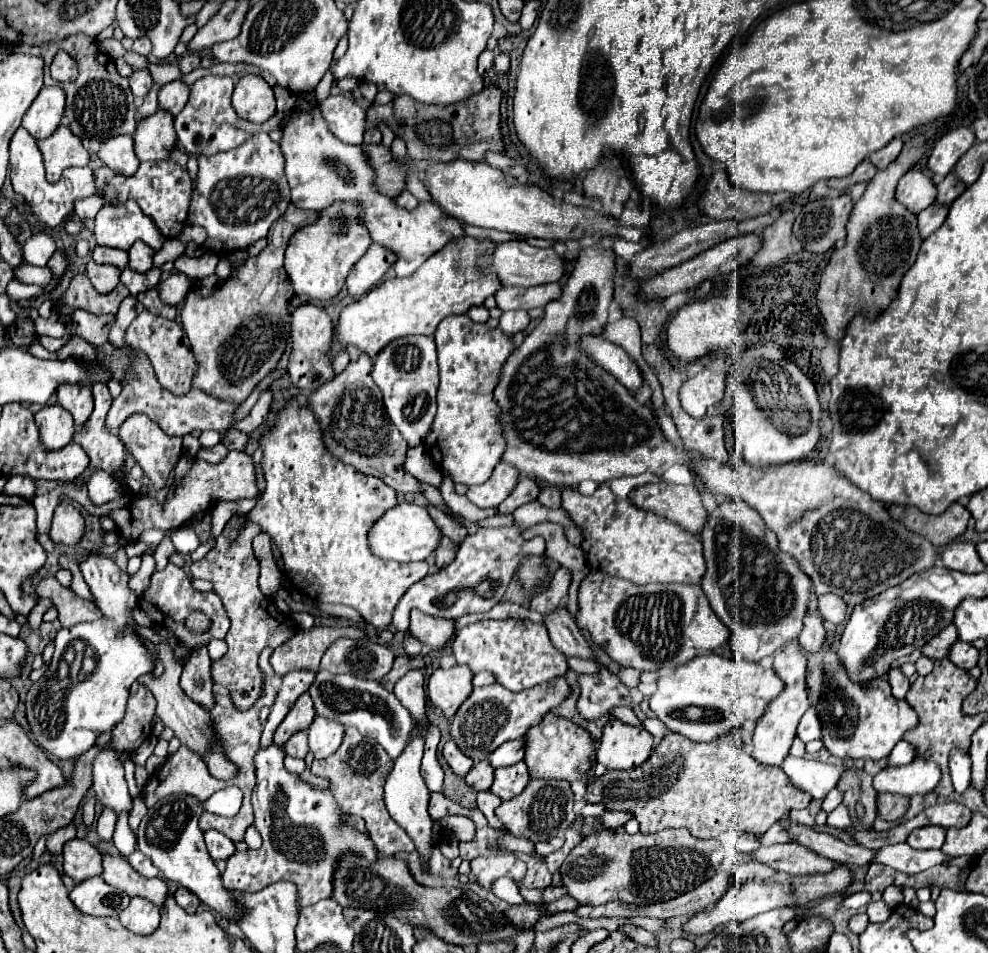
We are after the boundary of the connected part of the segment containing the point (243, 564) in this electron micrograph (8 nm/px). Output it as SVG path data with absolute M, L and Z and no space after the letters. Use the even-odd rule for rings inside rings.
M234 517L228 521L224 533L216 539L216 547L206 553L200 561L194 561L190 571L192 577L208 579L214 583L214 591L220 595L224 609L230 619L230 631L226 635L228 653L212 663L212 679L216 683L224 683L226 689L230 689L234 697L236 709L248 709L256 703L256 699L262 693L262 673L258 669L258 655L264 647L280 647L284 641L288 641L294 635L294 621L280 613L276 609L276 603L272 599L262 597L262 591L258 587L258 559L252 551L252 539L260 533L260 527L246 523L242 527L242 533L236 541L236 545L230 545L228 541L228 529L242 523L246 517Z

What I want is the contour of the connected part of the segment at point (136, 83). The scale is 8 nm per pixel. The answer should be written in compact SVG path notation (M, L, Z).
M148 69L134 71L134 73L130 75L130 89L132 89L132 93L134 93L136 97L144 97L144 95L150 91L152 85L154 85L154 83L152 83L152 77L150 77Z

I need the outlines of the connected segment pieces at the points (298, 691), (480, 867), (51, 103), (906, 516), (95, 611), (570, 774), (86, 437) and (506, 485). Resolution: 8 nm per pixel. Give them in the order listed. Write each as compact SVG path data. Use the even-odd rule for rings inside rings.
M290 671L288 675L282 677L282 687L278 691L278 697L276 697L276 703L272 705L272 711L264 723L264 733L262 733L262 749L270 747L272 745L272 737L274 737L274 731L276 727L282 723L282 719L288 715L290 707L294 705L294 701L306 693L314 681L316 673L314 671Z
M488 847L488 853L482 857L476 857L472 863L472 873L478 879L478 885L482 889L490 889L490 883L496 877L510 877L514 881L520 881L526 873L526 865L510 851L498 849L498 847Z
M44 87L26 111L22 127L30 131L38 141L50 137L64 115L64 101L66 95L60 87Z
M960 503L950 505L942 515L926 515L910 505L890 505L888 511L892 519L902 521L910 531L920 533L936 547L944 547L962 535L970 519L970 511Z
M44 577L44 581L40 581L34 587L34 591L38 597L46 597L54 603L54 607L60 613L58 619L60 619L62 627L72 627L72 625L78 625L84 621L94 621L94 619L102 617L100 609L92 601L86 601L86 599L78 597L72 589L60 585L56 581L56 577Z
M552 713L546 715L548 723L554 723L554 735L546 735L544 731L544 723L532 727L526 733L526 765L530 771L530 777L534 779L564 779L564 781L588 781L590 779L590 771L596 765L596 751L594 751L594 741L590 737L590 733L582 727L578 727L576 723L564 719L564 717L556 717Z
M106 383L92 385L92 391L94 391L94 411L86 421L88 429L74 435L74 441L80 443L82 449L88 453L90 467L74 483L88 481L94 467L104 469L106 473L114 473L116 469L124 467L124 461L128 461L128 451L124 449L122 441L114 433L108 433L104 429L106 413L112 405L112 397Z
M498 463L492 477L482 485L470 487L466 497L478 507L496 507L512 493L512 489L516 487L518 475L520 471L516 471L514 465Z

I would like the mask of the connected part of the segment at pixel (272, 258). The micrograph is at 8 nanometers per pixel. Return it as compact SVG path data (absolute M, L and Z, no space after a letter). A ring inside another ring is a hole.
M290 205L286 213L274 221L268 233L268 245L258 255L248 259L238 271L226 279L214 293L202 297L196 289L186 295L186 305L180 313L184 333L190 339L194 357L198 357L198 373L192 385L212 397L244 403L252 389L276 369L290 339L288 303L294 297L290 279L284 269L284 251L290 237L318 219L318 213Z

